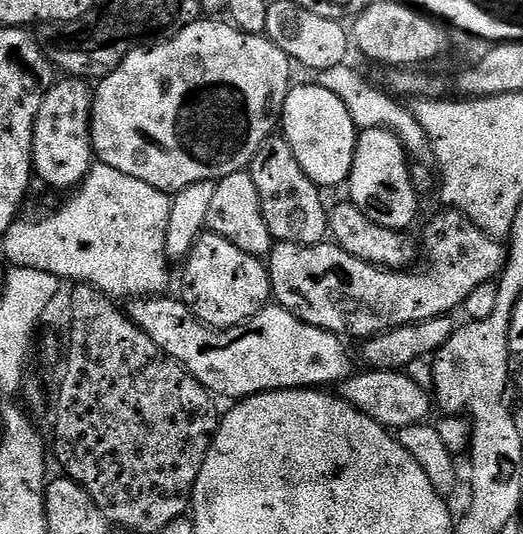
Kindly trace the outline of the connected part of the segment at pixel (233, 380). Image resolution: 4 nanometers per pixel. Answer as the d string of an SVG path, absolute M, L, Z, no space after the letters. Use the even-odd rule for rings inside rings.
M162 294L152 298L133 298L128 301L127 315L130 320L159 346L159 350L182 364L198 382L212 392L214 397L226 396L229 402L240 402L260 392L274 392L288 388L324 389L325 384L338 385L355 371L353 356L349 353L346 341L335 332L328 332L319 326L303 323L295 314L280 306L266 306L254 316L230 328L211 328L204 324L180 298Z

